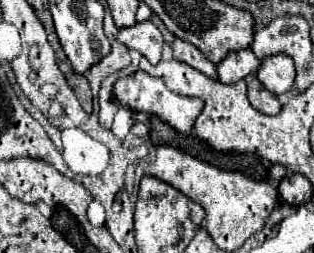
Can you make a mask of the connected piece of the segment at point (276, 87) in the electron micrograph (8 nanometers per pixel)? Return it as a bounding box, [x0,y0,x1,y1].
[257,54,295,94]

